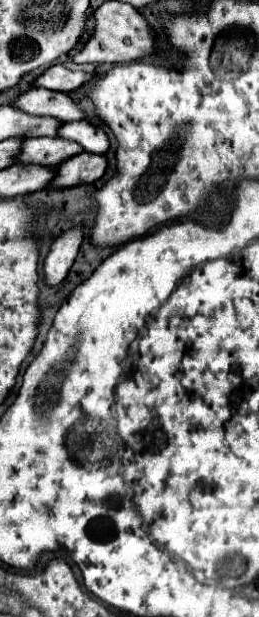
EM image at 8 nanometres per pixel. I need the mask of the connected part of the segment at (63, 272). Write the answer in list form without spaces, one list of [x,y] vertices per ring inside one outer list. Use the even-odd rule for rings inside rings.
[[[85,223],[71,227],[61,237],[57,237],[55,243],[51,245],[51,253],[47,255],[45,267],[43,267],[45,281],[49,285],[59,285],[67,277],[67,271],[71,269],[71,265],[79,253],[79,247],[83,243],[85,227],[87,227]]]

